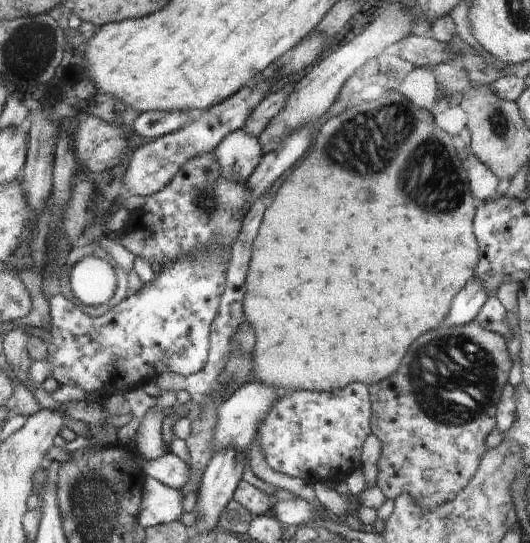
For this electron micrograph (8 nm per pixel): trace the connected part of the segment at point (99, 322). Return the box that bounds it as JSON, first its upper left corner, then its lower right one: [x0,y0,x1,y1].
[46,245,231,397]

